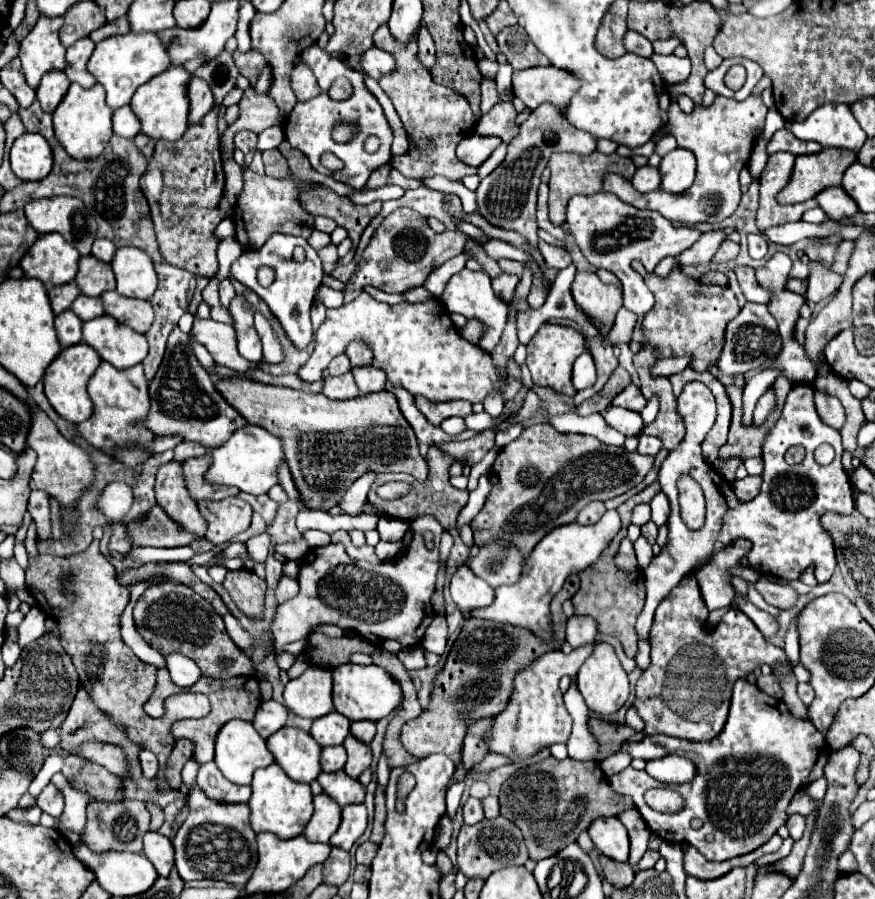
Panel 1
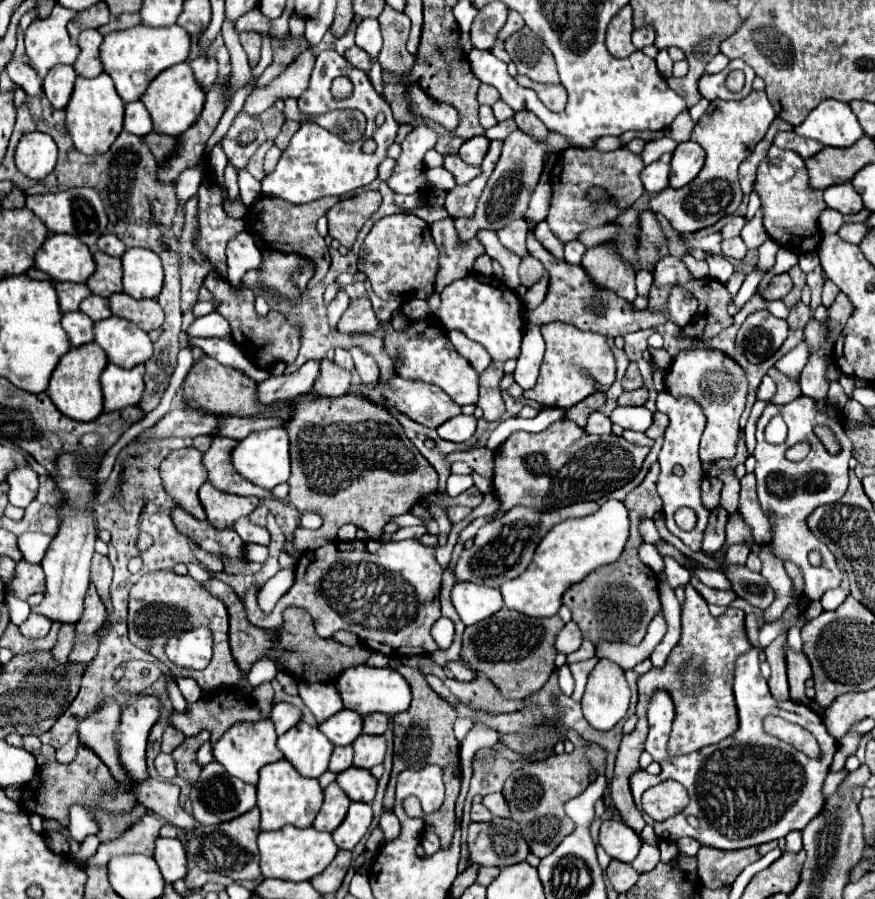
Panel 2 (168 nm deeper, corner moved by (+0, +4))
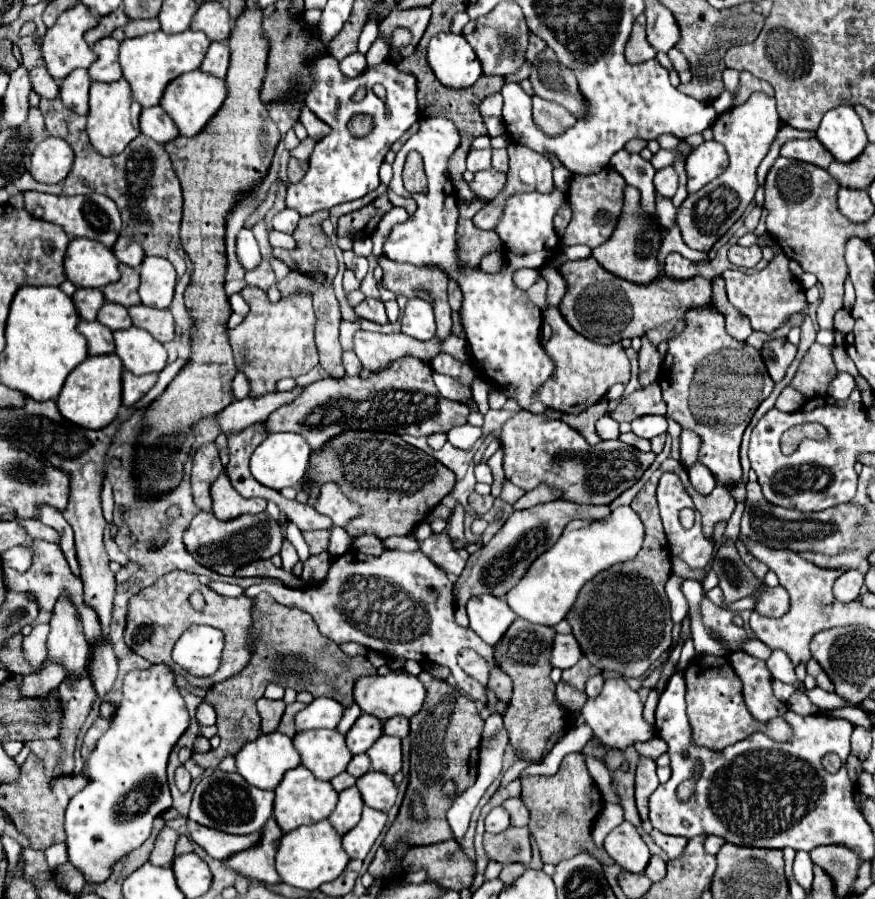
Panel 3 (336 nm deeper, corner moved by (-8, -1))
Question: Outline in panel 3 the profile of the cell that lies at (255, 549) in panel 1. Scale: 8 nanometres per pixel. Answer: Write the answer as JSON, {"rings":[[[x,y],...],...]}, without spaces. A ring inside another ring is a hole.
{"rings":[[[199,512],[189,528],[183,534],[183,544],[187,552],[205,568],[223,574],[233,576],[237,568],[243,564],[251,564],[255,560],[269,560],[275,554],[279,554],[283,542],[281,528],[275,518],[271,518],[267,512],[259,514],[243,514],[233,520],[217,520],[213,512]]]}

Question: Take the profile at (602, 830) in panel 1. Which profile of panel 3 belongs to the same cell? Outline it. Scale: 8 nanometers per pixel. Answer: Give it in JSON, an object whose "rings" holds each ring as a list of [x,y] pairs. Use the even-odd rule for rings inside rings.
{"rings":[[[631,822],[613,828],[605,838],[607,854],[627,872],[643,872],[649,862],[649,848]]]}

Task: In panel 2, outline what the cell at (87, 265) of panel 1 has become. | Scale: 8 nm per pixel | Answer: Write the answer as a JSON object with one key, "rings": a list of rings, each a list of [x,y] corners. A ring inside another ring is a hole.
{"rings":[[[95,251],[93,259],[95,259],[97,269],[87,279],[87,287],[91,289],[91,293],[101,295],[101,297],[109,297],[111,293],[119,293],[123,289],[123,285],[121,285],[121,259],[101,253],[101,251]]]}

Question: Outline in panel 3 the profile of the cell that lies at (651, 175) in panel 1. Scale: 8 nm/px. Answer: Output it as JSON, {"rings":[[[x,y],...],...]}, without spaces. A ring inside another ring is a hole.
{"rings":[[[673,166],[657,170],[657,174],[655,174],[655,188],[657,188],[657,192],[663,198],[673,198],[675,192],[677,192],[677,186],[679,186],[679,176],[677,176]]]}

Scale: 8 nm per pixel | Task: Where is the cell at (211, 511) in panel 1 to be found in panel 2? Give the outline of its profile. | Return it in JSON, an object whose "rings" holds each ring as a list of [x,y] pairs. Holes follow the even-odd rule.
{"rings":[[[207,481],[199,489],[199,499],[201,505],[205,507],[207,521],[219,531],[231,529],[237,519],[247,517],[259,505],[257,497],[239,497],[239,495],[215,491],[215,487],[211,487],[211,483]]]}

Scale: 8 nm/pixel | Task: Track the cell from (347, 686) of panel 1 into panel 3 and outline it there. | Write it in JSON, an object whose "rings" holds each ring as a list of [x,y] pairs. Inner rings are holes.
{"rings":[[[403,670],[389,672],[385,676],[379,676],[379,674],[365,676],[363,680],[357,680],[357,684],[355,684],[355,702],[359,704],[359,708],[365,714],[377,716],[381,720],[389,720],[393,716],[411,718],[413,714],[417,714],[421,710],[423,700],[425,700],[423,684],[419,682],[417,676],[411,676],[411,674],[403,672]]]}

